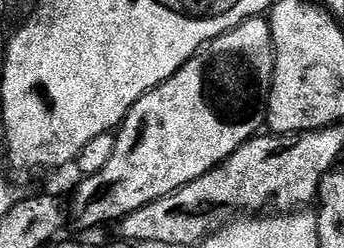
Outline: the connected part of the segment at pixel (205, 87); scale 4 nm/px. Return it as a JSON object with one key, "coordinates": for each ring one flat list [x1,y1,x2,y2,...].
{"coordinates":[[265,17,244,19,243,22,235,25,227,33,215,37,210,43,199,48,197,54,192,55,170,79,160,83,154,91,149,91,129,110,127,117,121,122,121,126,116,132,117,144,115,145,115,153,111,153,111,161,107,161,107,165,103,165,103,169,99,169,99,173,84,176,80,180,81,184,73,191,73,200,67,203,68,218,70,215,73,218,74,225,82,227,85,231,93,231,96,227,103,226,104,223,114,222,113,224,116,224,133,211,143,209,168,195,174,195,179,188,187,186,199,177,203,177,211,169,215,169,220,163,230,159,247,140,254,138,262,130,263,108,267,103,269,81,273,78,273,56,273,38,271,37,269,20]]}

